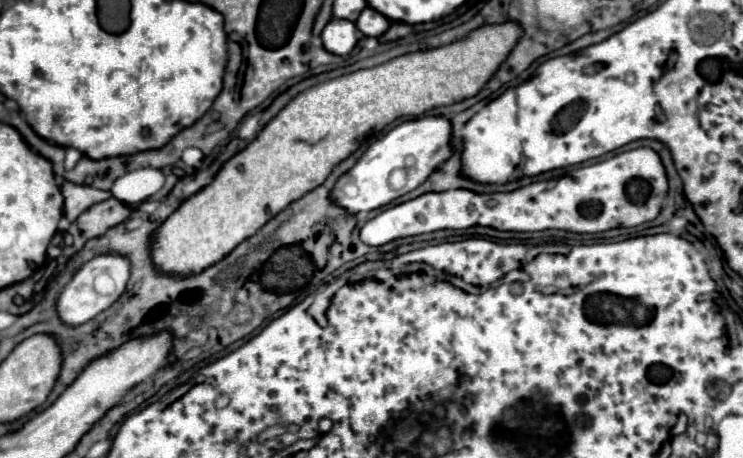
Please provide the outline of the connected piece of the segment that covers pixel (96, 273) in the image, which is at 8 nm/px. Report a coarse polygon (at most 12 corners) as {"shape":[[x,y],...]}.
{"shape":[[94,256],[58,300],[60,320],[78,326],[124,294],[130,258]]}

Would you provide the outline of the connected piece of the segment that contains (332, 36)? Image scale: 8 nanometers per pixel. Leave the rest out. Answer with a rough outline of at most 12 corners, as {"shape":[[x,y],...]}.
{"shape":[[332,18],[320,36],[328,52],[348,54],[358,42],[354,22]]}

